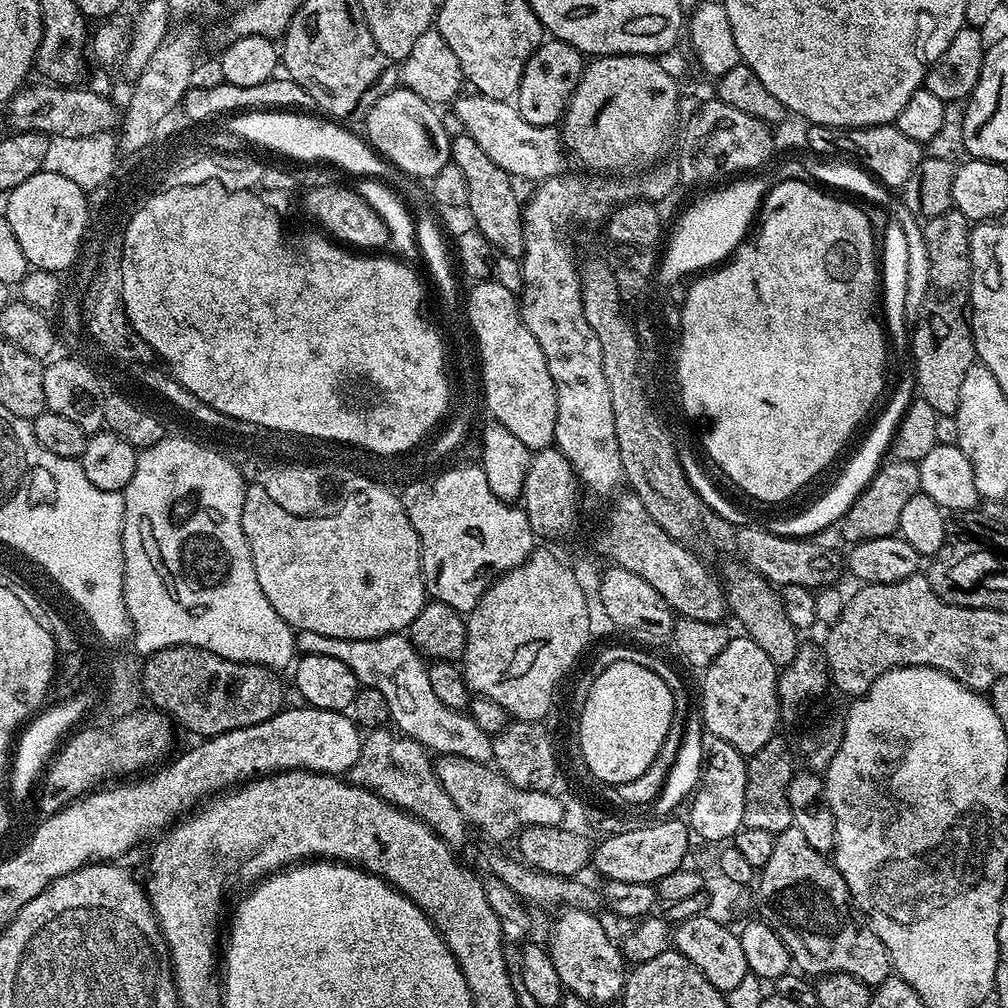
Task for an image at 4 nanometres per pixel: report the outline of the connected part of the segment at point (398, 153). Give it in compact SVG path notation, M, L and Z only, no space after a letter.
M397 86L378 98L368 115L363 117L362 124L368 131L368 144L407 175L433 178L450 161L450 138L442 130L440 112L418 98L418 94L414 94L409 88Z

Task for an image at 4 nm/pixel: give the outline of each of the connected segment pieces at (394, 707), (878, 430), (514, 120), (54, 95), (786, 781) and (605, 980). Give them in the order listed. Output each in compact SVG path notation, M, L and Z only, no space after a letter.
M306 630L297 633L296 644L305 656L326 654L328 658L338 658L338 662L346 662L346 666L354 670L356 679L363 687L377 688L386 698L391 723L403 735L417 740L429 753L461 756L479 764L488 764L492 760L493 737L484 733L467 711L442 704L438 694L434 694L430 686L429 665L425 657L417 652L407 635L393 634L369 640L347 640Z
M908 371L904 373L895 390L894 394L885 408L884 412L879 416L858 450L853 454L844 470L841 472L836 484L832 485L828 492L824 493L816 502L812 503L806 510L796 516L786 518L784 520L774 520L768 524L768 529L772 533L779 536L791 536L793 538L808 538L817 535L816 532L828 527L830 524L835 525L842 520L846 510L854 503L860 492L873 478L873 474L877 472L883 463L884 454L887 455L891 447L893 434L896 433L900 420L904 417L908 404L914 398L916 392L916 377Z
M461 94L457 96L454 101L454 111L458 114L459 120L462 121L466 135L474 138L474 142L478 142L478 146L482 146L482 150L486 150L487 156L493 162L498 162L498 166L502 166L504 172L517 181L532 180L531 182L539 182L551 176L565 175L564 152L566 156L566 144L561 133L555 127L539 128L530 122L526 122L526 118L522 118L522 114L515 103L486 98L479 94L471 95Z
M51 82L29 83L27 86L14 93L12 99L6 105L8 111L8 124L13 133L18 132L42 132L51 138L90 138L92 134L99 132L112 132L121 123L122 112L115 108L100 92L91 92L85 86L61 86Z
M777 734L762 746L762 750L751 753L747 757L746 763L746 802L744 803L744 828L754 830L770 830L772 833L781 832L793 827L792 807L788 791L794 773L797 771L797 757L792 757L794 748L787 744L782 738L783 735Z
M568 906L560 914L557 920L555 918L551 921L552 944L548 949L554 962L554 970L558 970L558 978L564 983L565 989L593 1005L608 1004L615 996L617 999L624 990L626 960L621 949L612 945L603 922L592 916L596 914L586 908Z

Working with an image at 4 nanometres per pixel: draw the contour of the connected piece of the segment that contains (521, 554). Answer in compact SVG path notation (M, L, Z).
M449 466L441 471L436 472L431 478L416 478L413 484L408 484L402 491L402 499L404 509L410 518L410 522L414 526L414 530L420 539L420 570L424 573L424 587L427 595L432 600L440 600L446 606L450 606L456 612L461 614L471 613L472 609L479 604L484 596L486 589L492 585L500 576L510 571L511 568L517 568L522 561L534 551L534 533L530 522L526 518L523 507L517 506L515 503L500 500L494 494L494 490L490 490L490 482L486 482L486 474L483 468L479 466L460 466L464 468L456 468L457 466Z

